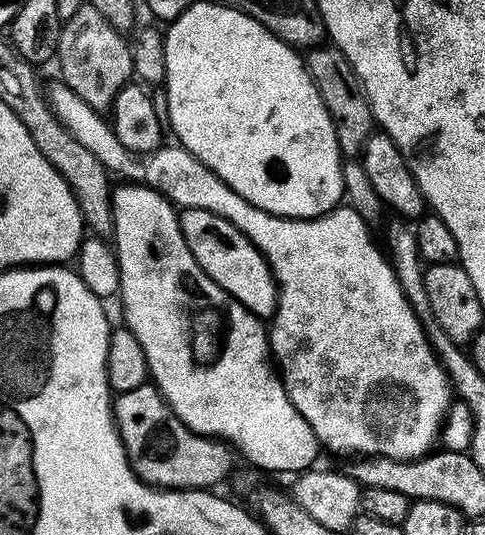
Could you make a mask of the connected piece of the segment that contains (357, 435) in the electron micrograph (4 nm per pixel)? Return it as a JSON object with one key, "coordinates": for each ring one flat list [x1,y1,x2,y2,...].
{"coordinates":[[64,82,56,83,47,88,47,99,49,105,53,107,53,113,60,118,63,126,67,126,67,130,71,130,71,134,78,139,79,143,87,146,87,150,91,150,91,154,95,154,95,158,99,158,99,162,103,162,103,166,109,173,114,177,122,176,119,178,130,184,142,184,153,188,164,195,178,209,211,210,211,214,219,214,219,218,227,218,227,222,231,222,231,226,238,228,265,255,269,269,273,271,273,276,278,283,277,311,271,317,273,325,270,323,267,328,269,350,275,361,276,371,281,377,281,385,285,387,287,398,291,398,295,410,299,410,299,414,303,414,303,418,307,418,307,426,311,426,311,430,315,430,318,445,322,449,330,448,333,452,357,452,353,454,361,458,386,456,396,460,417,460,419,457,428,456,430,452,434,451,439,440,441,426,445,423,445,413,449,411,451,403,449,378,441,361,438,360,438,356,429,345,429,339,425,336,425,327,419,322,419,318,413,312,413,307,409,304,409,299,403,294,403,290,393,273,393,267,389,265,386,253,380,247,377,249,373,245,373,236,369,233,372,232,370,225,366,224,365,219,354,208,338,206,332,212,324,212,322,216,314,216,312,220,288,220,286,216,276,216,267,210,259,210,255,206,251,206,251,202,247,202,247,198,235,194,235,190,231,190,231,186,227,186,227,182,223,182,211,169,203,166,203,162,195,159,186,148,162,146,156,148,154,152,127,150,127,146,123,146,123,142,119,142,112,123,106,117,104,120,101,117,104,115,98,109,87,106,87,102,83,102,83,98,79,98,79,94,75,94,75,90,71,90]]}

